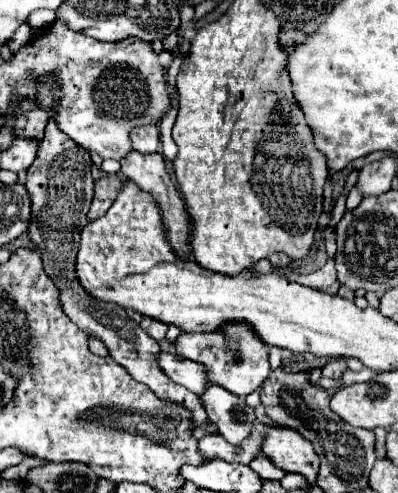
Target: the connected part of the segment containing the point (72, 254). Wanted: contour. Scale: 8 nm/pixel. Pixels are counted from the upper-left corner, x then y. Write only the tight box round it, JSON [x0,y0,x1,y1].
[24,123,208,427]

